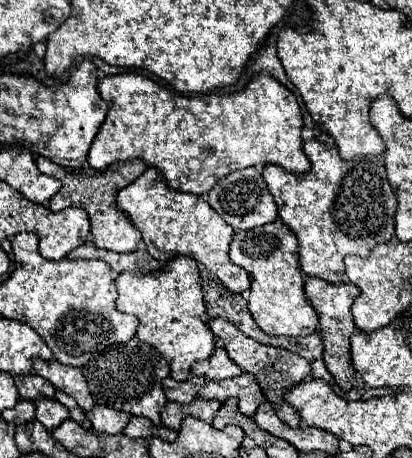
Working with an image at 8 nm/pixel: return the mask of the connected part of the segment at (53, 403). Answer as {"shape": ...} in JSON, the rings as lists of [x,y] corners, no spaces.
{"shape":[[[39,398],[37,400],[37,420],[49,430],[53,432],[65,418],[69,418],[69,412],[63,404],[59,404],[57,400],[47,400],[47,398]]]}

